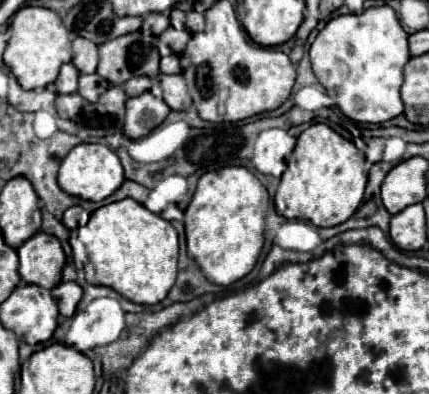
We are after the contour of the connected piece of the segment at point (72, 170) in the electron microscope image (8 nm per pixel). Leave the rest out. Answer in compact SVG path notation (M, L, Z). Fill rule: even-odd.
M81 143L73 147L63 159L59 169L59 187L63 187L63 191L67 191L69 195L75 195L87 201L107 199L111 193L115 193L121 187L123 181L125 181L123 167L117 153L101 143Z

